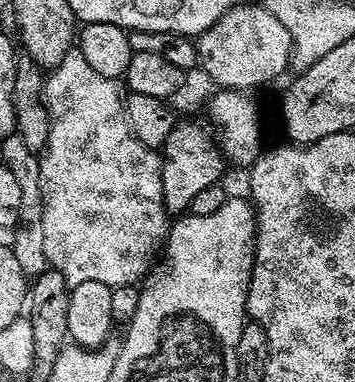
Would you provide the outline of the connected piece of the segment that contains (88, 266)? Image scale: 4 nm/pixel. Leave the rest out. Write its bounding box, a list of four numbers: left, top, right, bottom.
[39,50,171,289]

